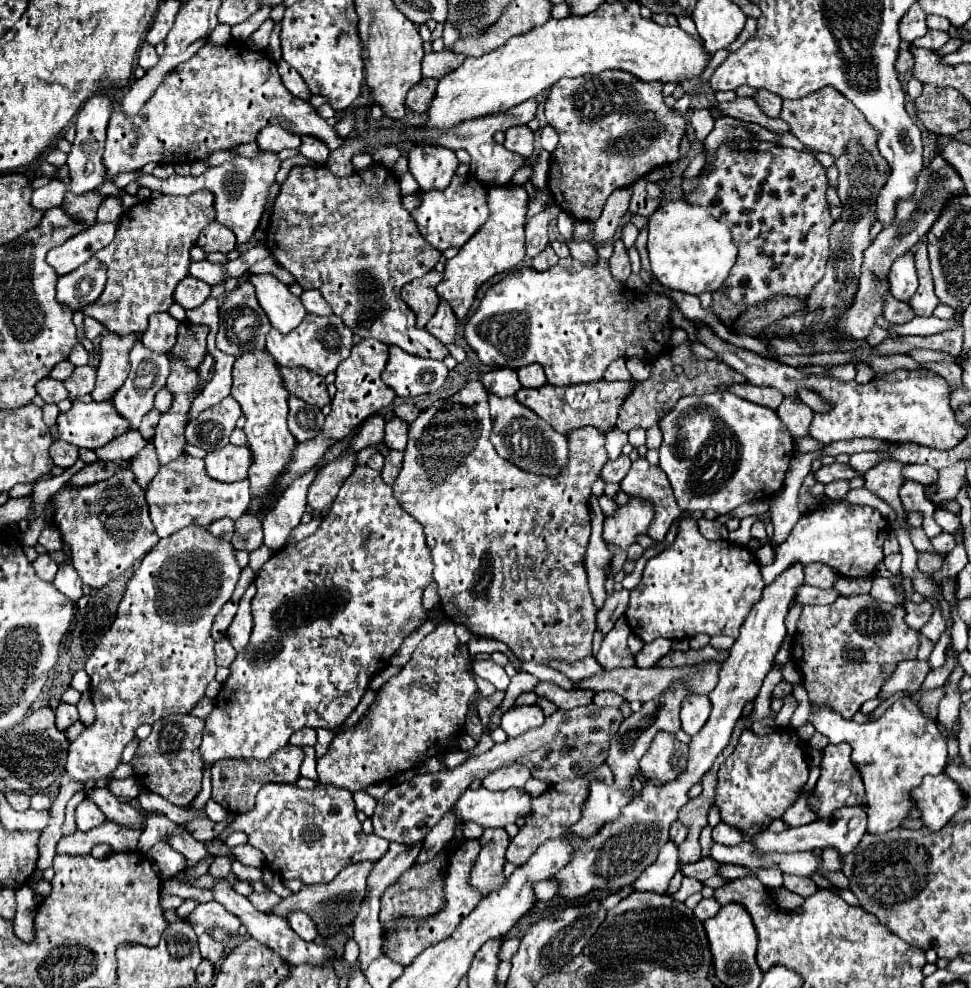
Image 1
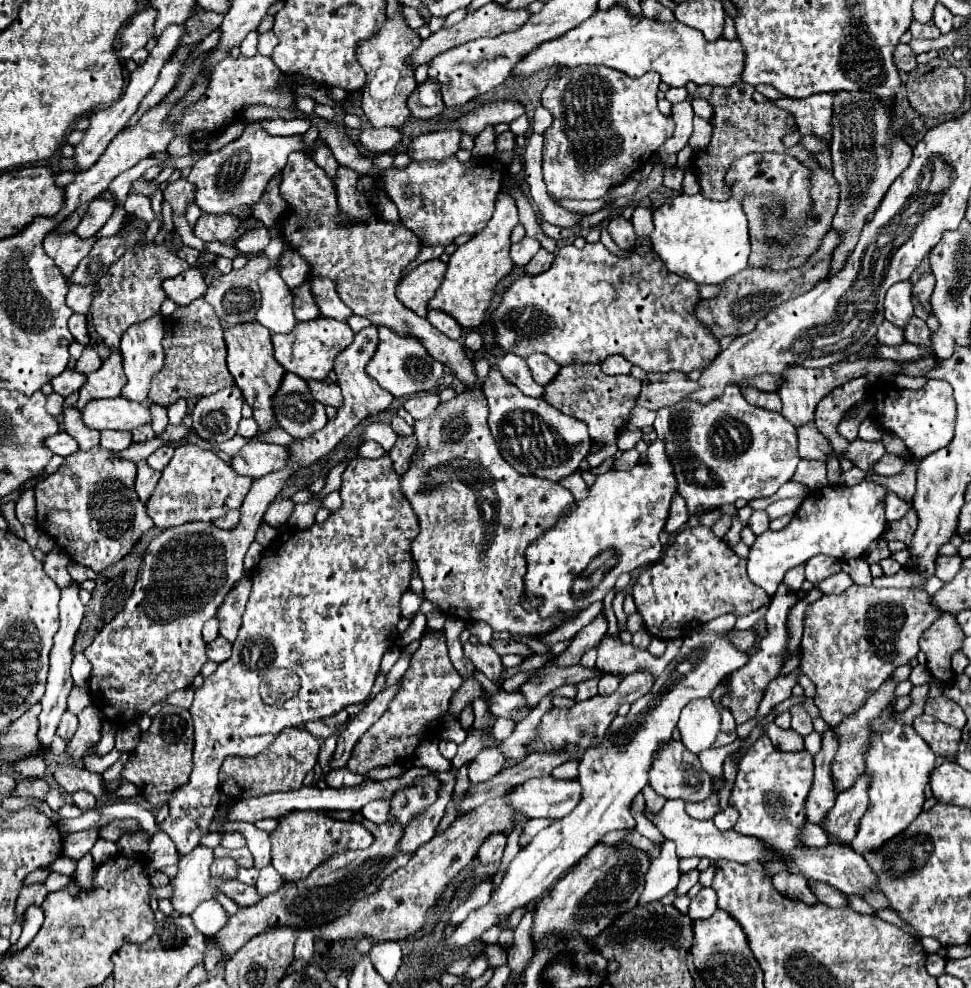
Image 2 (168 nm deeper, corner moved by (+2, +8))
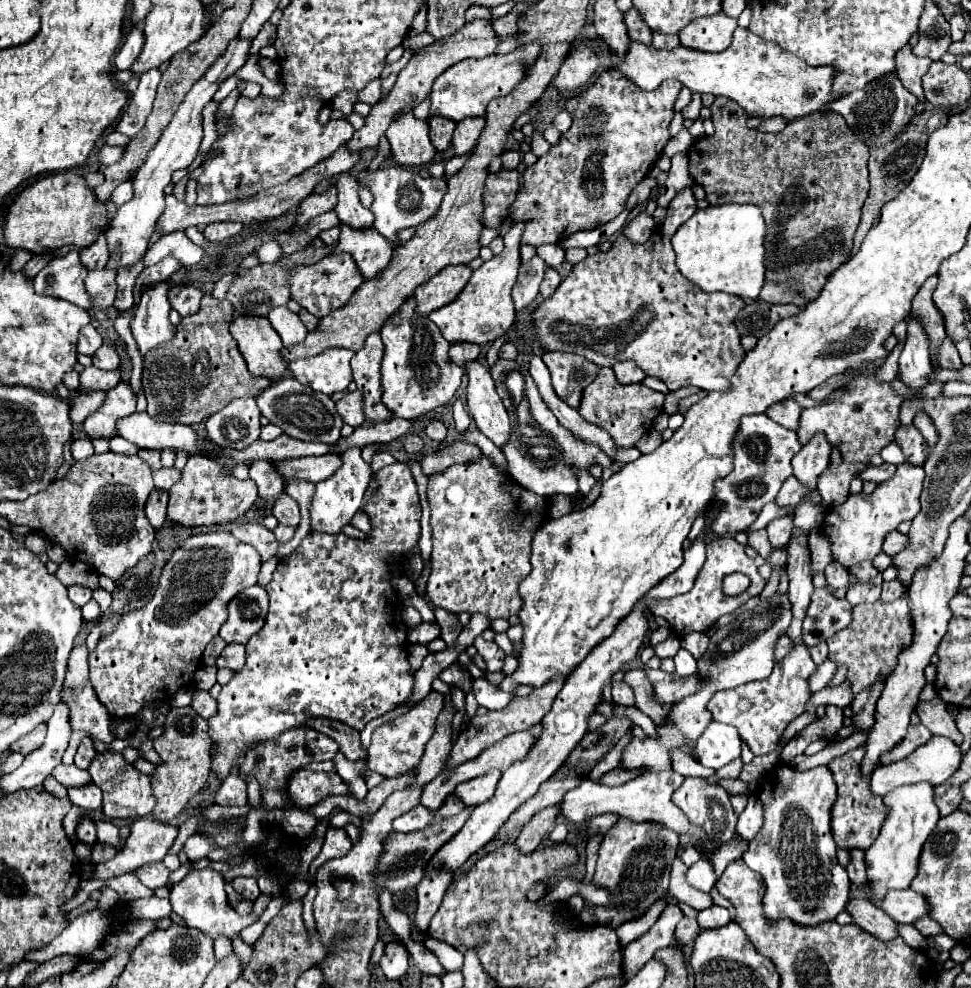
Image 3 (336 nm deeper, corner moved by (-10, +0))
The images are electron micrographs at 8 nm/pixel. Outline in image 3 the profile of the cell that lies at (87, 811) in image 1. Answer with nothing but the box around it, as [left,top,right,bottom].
[67,782,101,810]

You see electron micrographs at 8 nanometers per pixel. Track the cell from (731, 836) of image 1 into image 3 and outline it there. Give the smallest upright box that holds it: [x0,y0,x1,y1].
[737,796,765,840]

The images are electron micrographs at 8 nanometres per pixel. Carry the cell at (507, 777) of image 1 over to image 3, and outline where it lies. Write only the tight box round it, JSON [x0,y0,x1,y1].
[453,770,501,806]

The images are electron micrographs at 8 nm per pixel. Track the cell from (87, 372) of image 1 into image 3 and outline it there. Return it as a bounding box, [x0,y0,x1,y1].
[91,344,119,370]

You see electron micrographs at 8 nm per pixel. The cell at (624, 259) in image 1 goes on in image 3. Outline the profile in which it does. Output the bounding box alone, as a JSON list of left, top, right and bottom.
[623,212,655,244]

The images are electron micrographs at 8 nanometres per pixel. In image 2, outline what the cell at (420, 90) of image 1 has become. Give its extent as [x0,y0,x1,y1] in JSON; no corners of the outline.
[407,78,445,120]

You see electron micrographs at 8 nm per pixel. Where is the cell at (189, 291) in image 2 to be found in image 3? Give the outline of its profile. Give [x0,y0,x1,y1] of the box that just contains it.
[169,286,203,316]

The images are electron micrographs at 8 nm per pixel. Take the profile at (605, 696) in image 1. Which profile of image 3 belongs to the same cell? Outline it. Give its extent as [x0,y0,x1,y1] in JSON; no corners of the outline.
[613,682,635,706]

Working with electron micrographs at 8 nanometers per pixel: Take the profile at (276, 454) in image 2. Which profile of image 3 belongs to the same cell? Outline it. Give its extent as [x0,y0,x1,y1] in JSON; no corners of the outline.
[275,454,341,484]

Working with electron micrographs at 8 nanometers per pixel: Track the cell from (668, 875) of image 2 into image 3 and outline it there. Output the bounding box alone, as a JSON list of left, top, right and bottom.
[687,858,717,892]

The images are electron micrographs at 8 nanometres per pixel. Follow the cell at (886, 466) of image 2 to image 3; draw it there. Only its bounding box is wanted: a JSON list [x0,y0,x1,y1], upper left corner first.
[855,464,895,484]

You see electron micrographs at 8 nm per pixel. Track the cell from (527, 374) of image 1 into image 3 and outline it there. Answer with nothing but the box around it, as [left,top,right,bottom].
[543,352,599,408]

